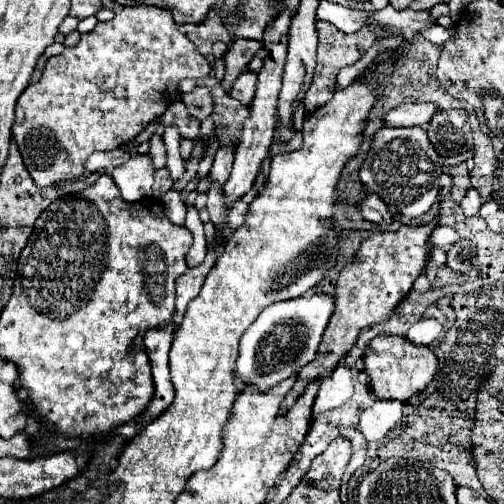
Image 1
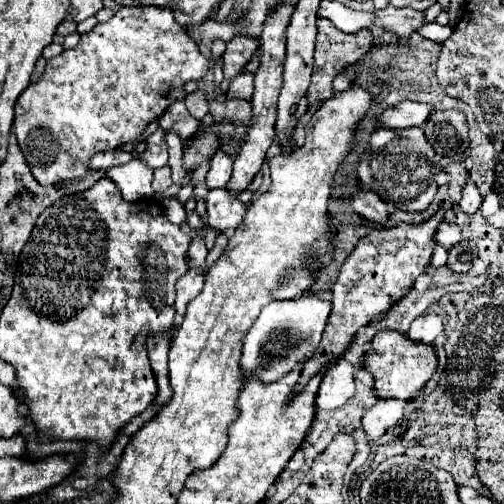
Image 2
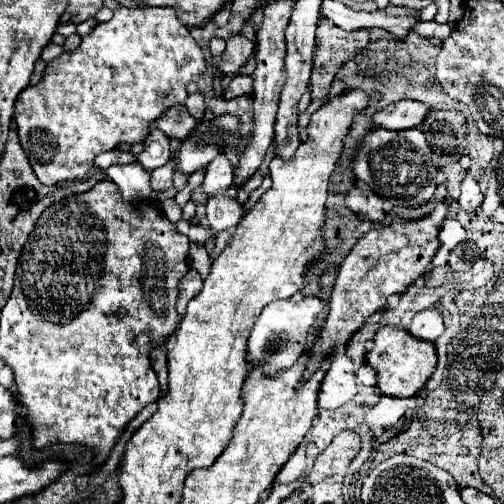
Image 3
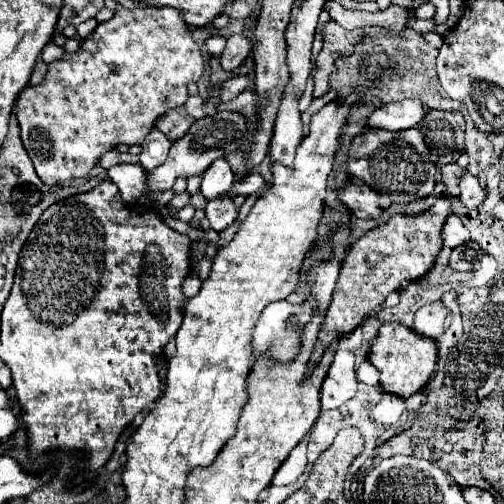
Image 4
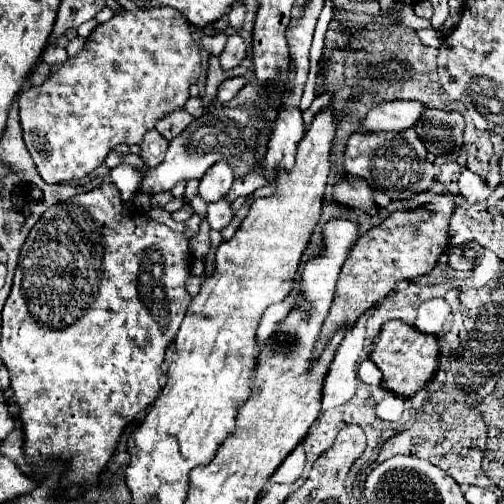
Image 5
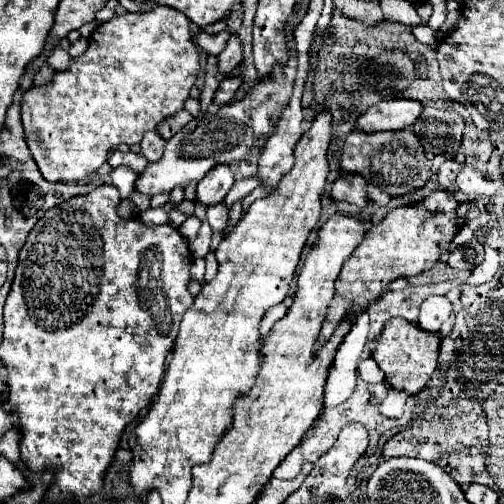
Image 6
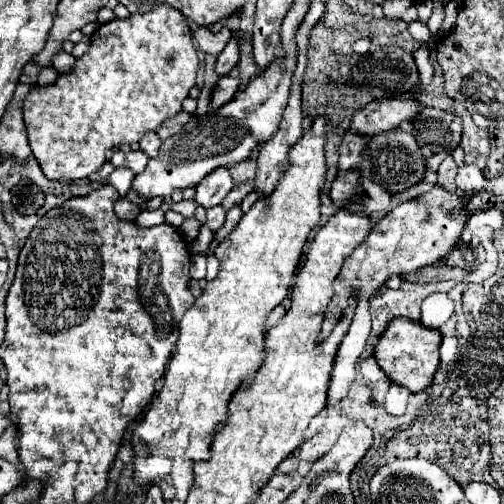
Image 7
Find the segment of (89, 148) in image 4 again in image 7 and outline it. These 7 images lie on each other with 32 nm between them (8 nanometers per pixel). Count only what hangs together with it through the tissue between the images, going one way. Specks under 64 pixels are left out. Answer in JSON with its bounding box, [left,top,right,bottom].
[24,6,198,180]

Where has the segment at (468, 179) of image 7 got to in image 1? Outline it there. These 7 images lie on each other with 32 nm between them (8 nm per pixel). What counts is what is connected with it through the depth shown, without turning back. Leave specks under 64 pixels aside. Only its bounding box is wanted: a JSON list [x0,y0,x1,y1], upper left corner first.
[460,188,482,216]

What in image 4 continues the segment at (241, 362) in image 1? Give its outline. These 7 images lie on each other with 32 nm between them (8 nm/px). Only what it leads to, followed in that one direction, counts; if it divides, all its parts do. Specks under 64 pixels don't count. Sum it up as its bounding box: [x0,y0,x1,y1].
[254,300,316,360]

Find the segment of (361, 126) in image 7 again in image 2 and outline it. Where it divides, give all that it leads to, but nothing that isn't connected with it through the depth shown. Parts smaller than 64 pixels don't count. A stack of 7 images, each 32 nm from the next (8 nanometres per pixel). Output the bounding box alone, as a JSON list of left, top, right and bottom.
[376,100,432,128]

